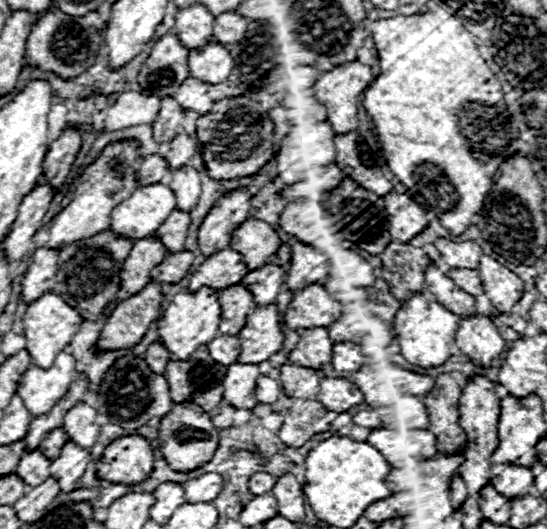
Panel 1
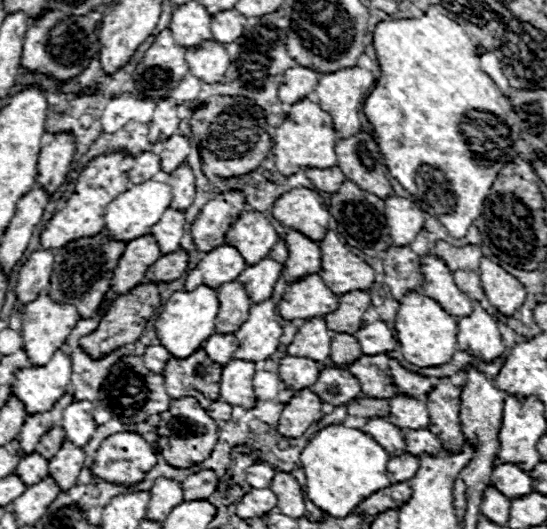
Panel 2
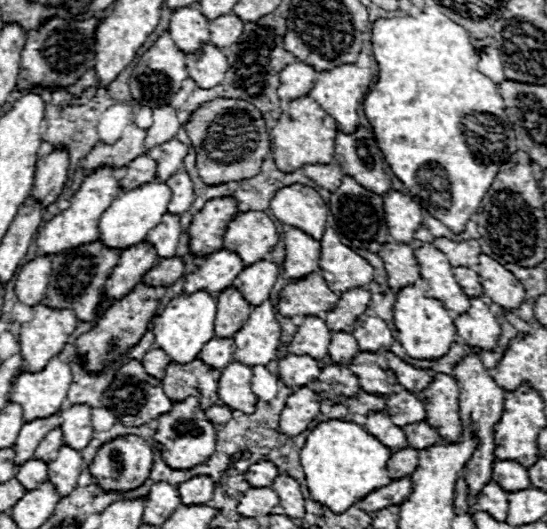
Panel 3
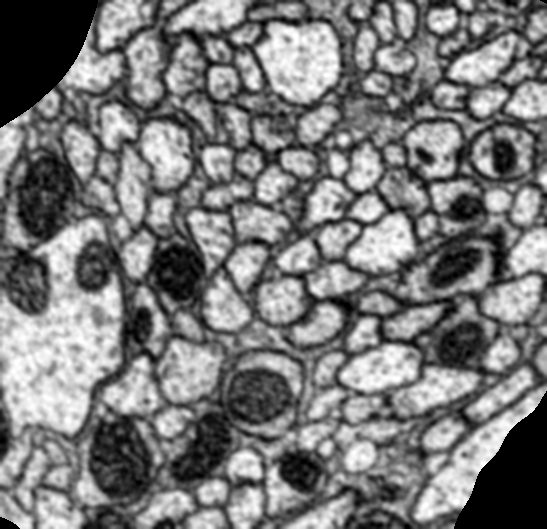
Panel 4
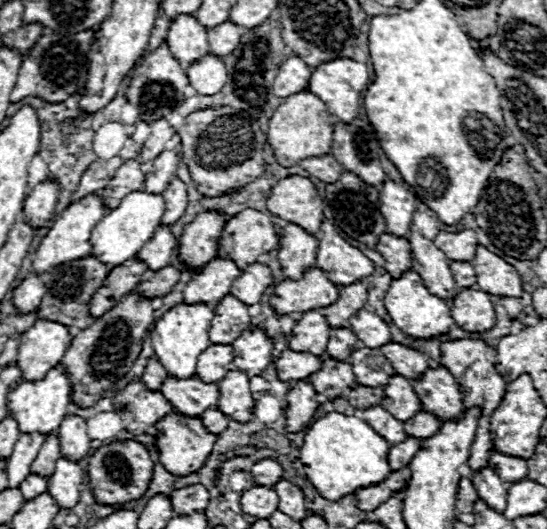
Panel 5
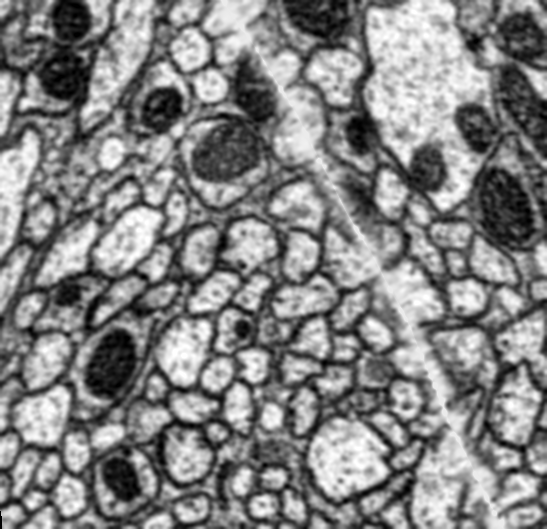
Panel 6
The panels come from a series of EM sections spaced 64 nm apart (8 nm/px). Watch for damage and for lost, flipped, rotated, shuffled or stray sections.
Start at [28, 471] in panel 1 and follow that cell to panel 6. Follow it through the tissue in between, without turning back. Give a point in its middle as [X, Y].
[35, 500]

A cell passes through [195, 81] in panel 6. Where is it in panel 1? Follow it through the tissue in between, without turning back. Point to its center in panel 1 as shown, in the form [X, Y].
[213, 65]

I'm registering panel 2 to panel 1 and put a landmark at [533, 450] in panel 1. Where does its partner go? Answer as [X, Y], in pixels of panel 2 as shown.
[535, 457]

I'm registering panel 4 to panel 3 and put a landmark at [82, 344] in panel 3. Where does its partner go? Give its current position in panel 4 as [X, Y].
[480, 281]

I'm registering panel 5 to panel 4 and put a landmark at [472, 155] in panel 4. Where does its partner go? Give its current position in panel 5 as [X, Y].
[146, 452]

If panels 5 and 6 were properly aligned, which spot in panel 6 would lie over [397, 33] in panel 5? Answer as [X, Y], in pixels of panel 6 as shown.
[393, 26]

